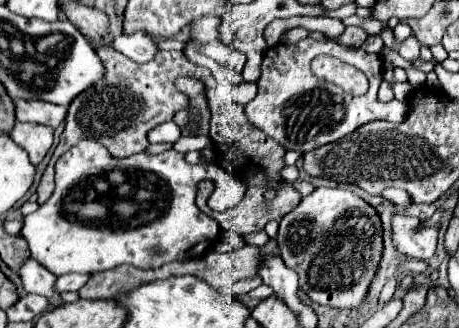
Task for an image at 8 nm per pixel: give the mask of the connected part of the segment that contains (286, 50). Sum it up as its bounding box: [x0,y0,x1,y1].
[245,36,409,152]

